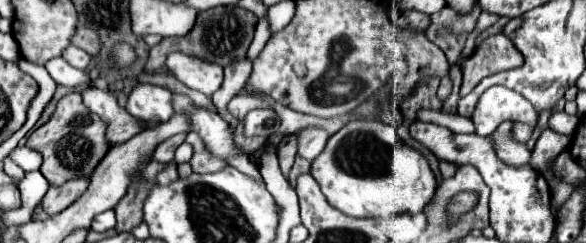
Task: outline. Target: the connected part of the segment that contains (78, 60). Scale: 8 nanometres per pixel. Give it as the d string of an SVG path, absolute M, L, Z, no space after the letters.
M74 45L68 47L62 57L64 57L72 67L76 67L76 69L86 69L86 67L90 65L90 55L88 55L86 51L74 47Z

